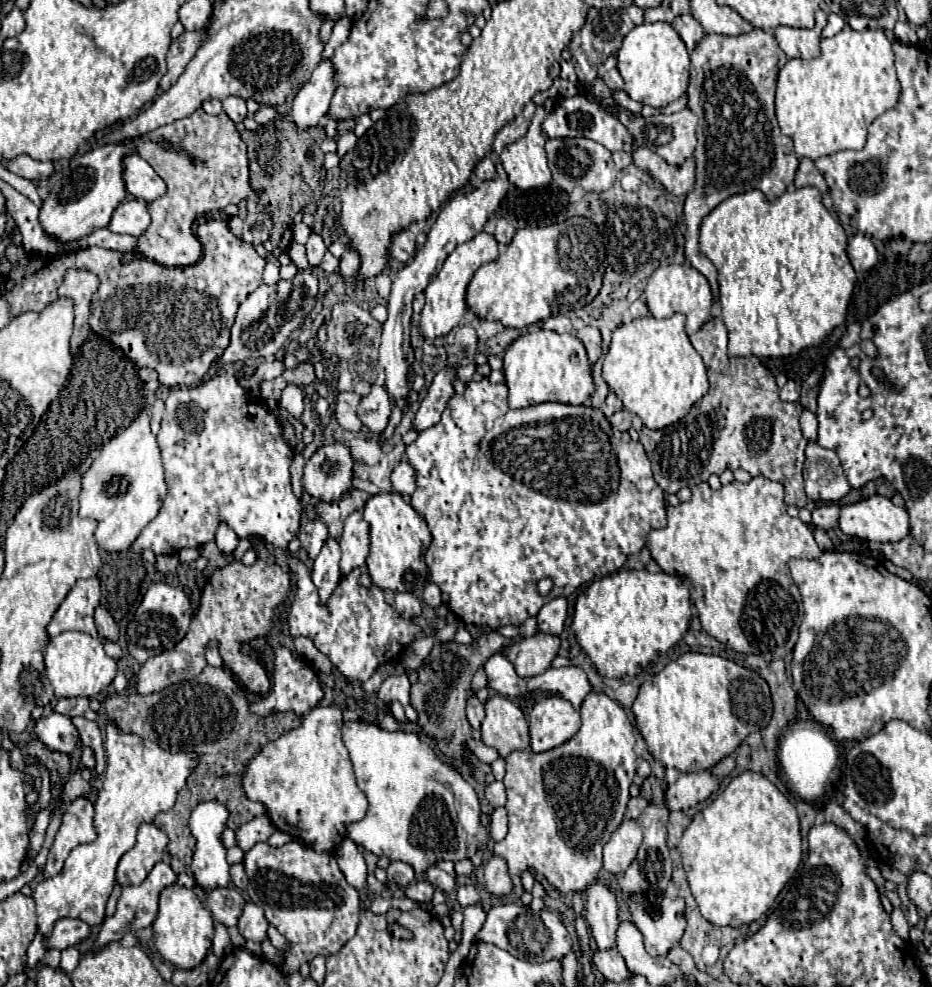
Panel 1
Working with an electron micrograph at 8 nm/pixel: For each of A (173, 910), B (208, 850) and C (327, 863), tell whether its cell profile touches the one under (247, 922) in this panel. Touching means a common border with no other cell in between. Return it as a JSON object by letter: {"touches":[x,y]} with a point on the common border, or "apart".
{"A":"apart","B":"apart","C":{"touches":[260,908]}}

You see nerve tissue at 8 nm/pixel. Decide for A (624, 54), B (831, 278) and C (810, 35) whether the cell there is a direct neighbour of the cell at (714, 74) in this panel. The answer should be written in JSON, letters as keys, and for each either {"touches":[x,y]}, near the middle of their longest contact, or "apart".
{"A":{"touches":[689,71]},"B":{"touches":[714,208]},"C":{"touches":[779,46]}}

